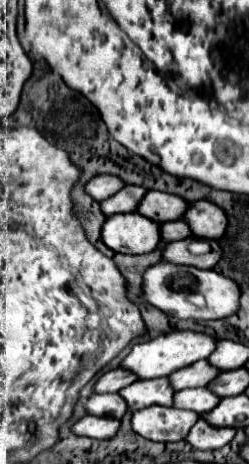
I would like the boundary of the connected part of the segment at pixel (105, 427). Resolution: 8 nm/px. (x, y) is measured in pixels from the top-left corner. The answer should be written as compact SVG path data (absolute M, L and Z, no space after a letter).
M85 416L81 418L71 430L77 436L87 436L87 438L113 438L119 428L119 420L113 418L101 418L101 416Z

